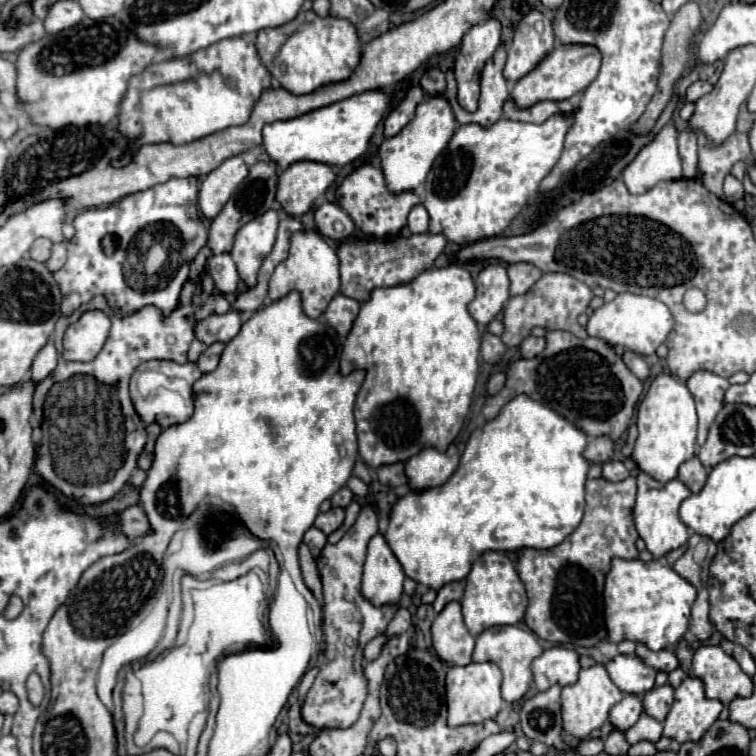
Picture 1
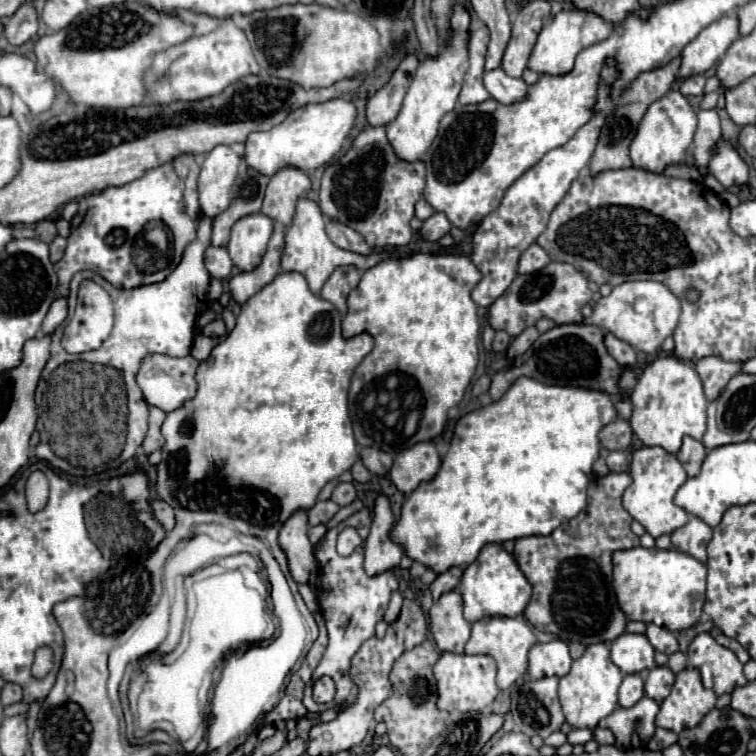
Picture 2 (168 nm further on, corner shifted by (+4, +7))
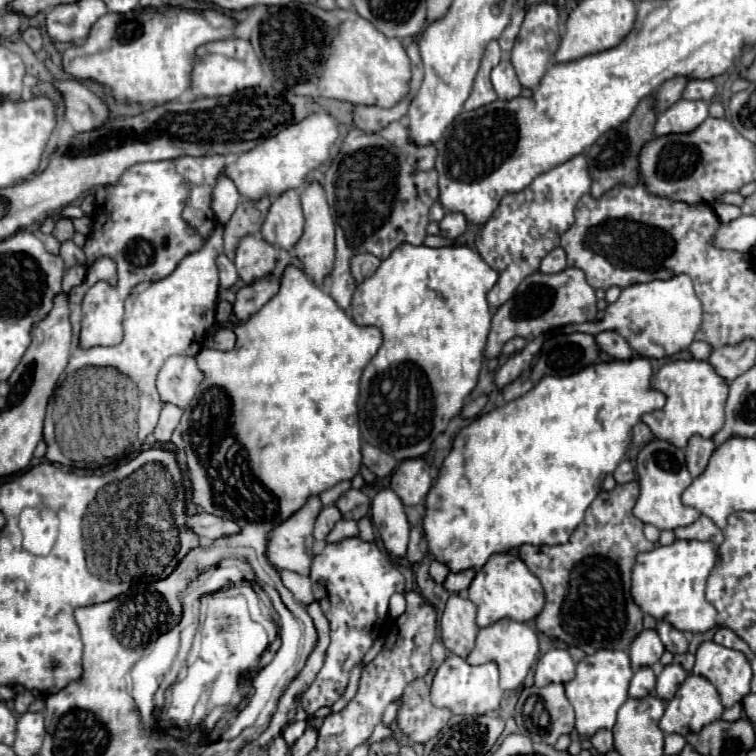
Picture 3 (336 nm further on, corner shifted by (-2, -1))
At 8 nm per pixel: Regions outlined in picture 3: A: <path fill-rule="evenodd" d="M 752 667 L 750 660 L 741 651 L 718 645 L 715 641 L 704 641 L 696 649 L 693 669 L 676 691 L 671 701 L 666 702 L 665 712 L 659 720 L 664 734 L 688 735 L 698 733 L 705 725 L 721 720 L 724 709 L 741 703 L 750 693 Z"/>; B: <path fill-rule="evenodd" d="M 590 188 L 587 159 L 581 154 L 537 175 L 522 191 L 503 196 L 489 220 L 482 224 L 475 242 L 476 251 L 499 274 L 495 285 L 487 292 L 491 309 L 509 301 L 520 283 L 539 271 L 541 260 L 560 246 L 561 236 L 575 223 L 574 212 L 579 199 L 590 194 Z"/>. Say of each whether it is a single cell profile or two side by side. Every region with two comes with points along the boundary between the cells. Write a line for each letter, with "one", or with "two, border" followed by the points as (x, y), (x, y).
A: two, border (689, 673), (704, 676), (716, 689), (724, 708)
B: one

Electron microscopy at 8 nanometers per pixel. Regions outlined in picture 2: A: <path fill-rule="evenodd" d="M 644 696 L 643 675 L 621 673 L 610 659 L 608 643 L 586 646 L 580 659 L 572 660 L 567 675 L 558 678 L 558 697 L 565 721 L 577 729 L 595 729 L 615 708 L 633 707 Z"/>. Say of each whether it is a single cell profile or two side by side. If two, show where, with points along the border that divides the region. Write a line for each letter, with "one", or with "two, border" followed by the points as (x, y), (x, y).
A: two, border (624, 675), (617, 689), (618, 705)

